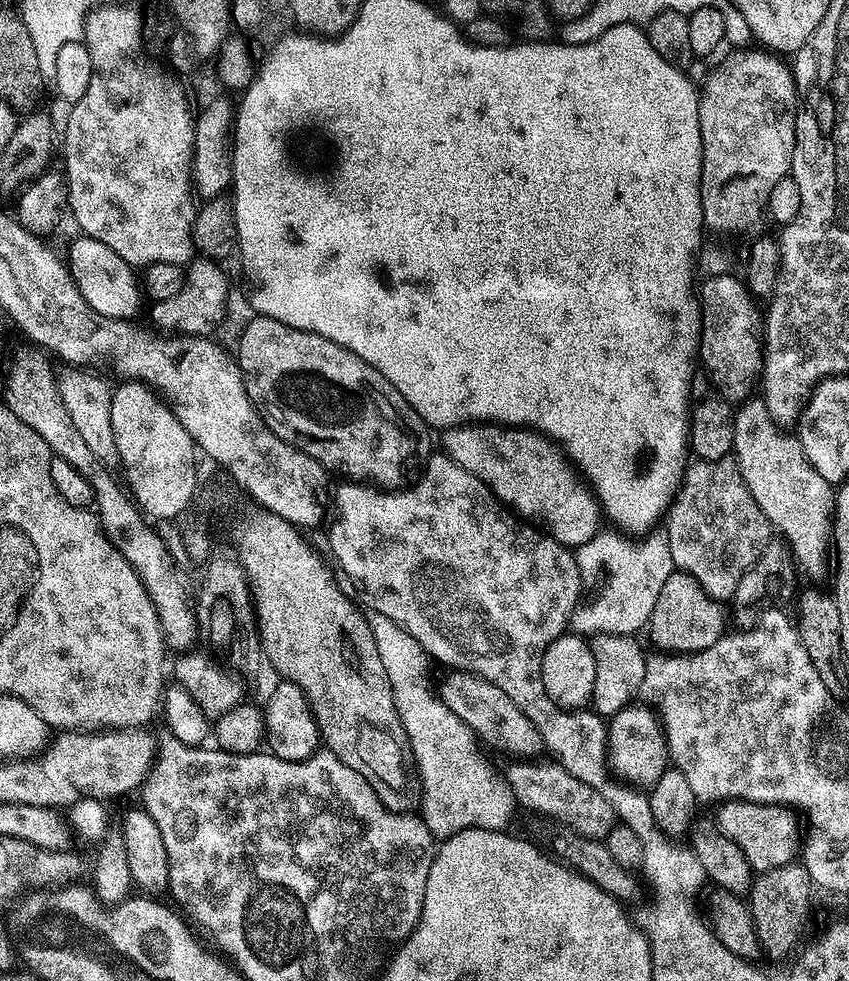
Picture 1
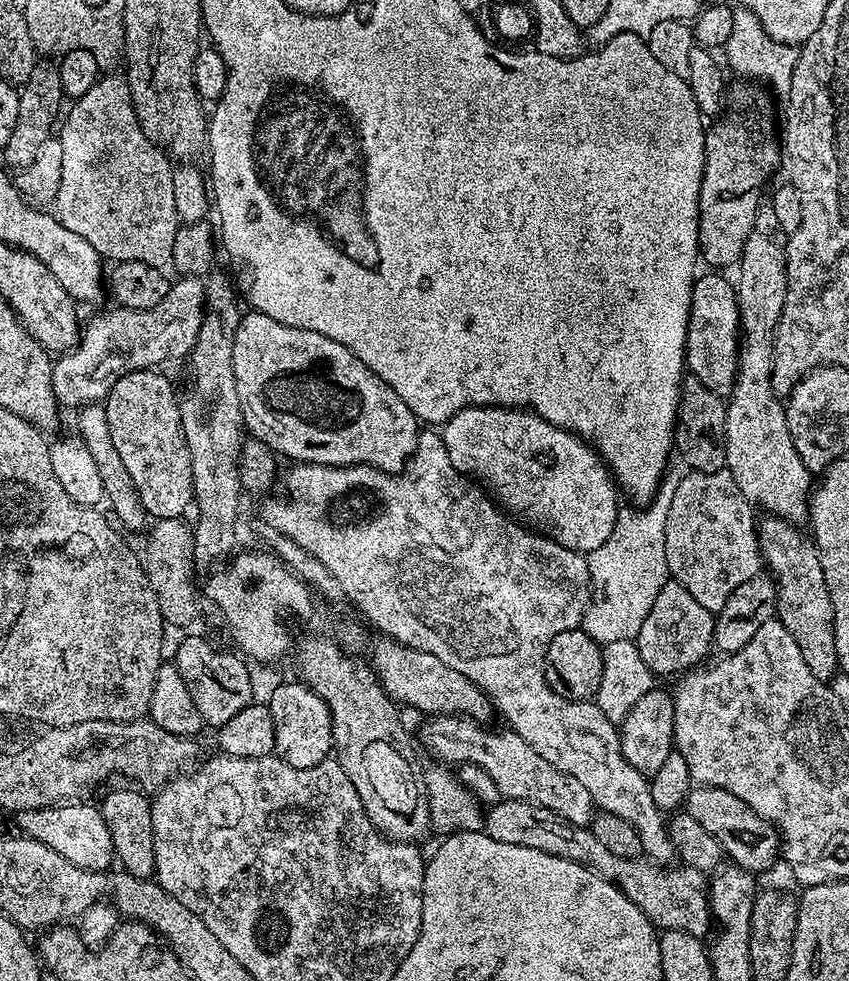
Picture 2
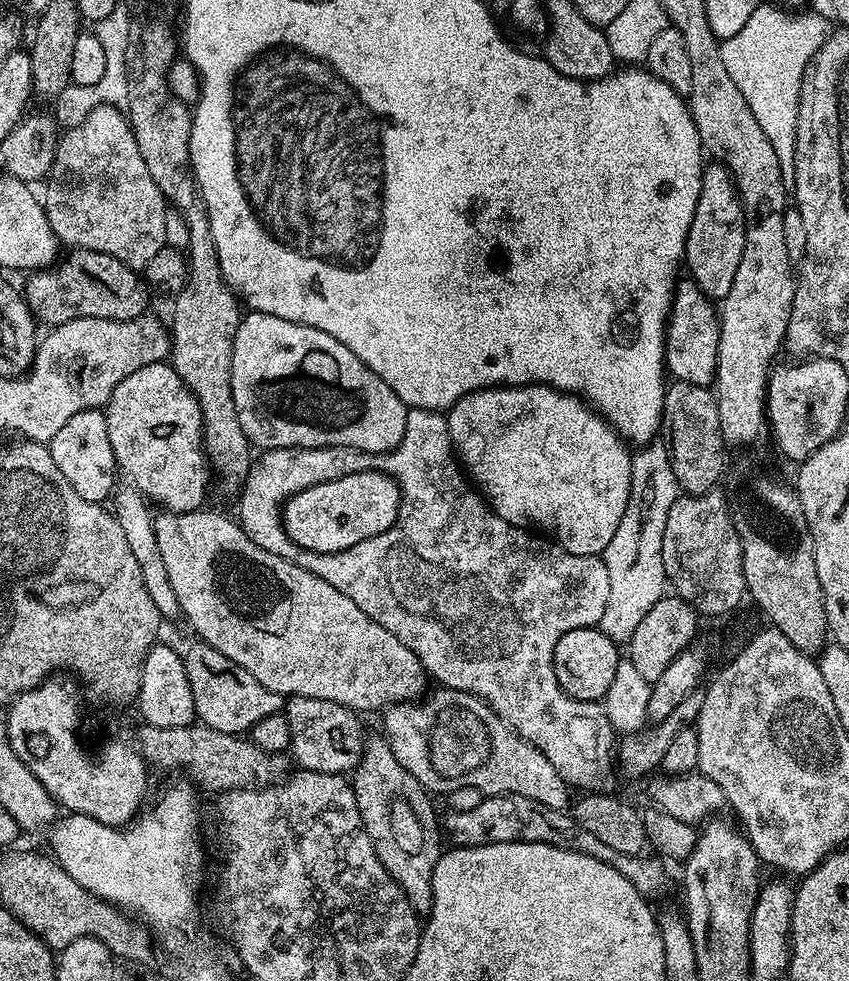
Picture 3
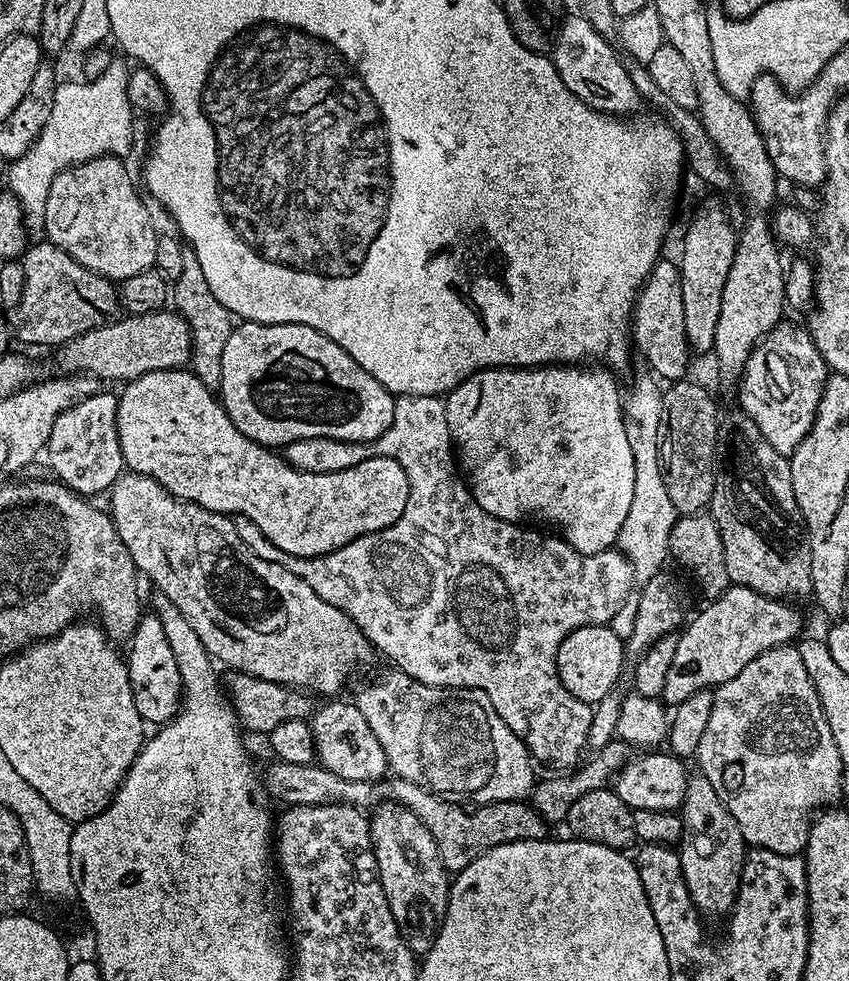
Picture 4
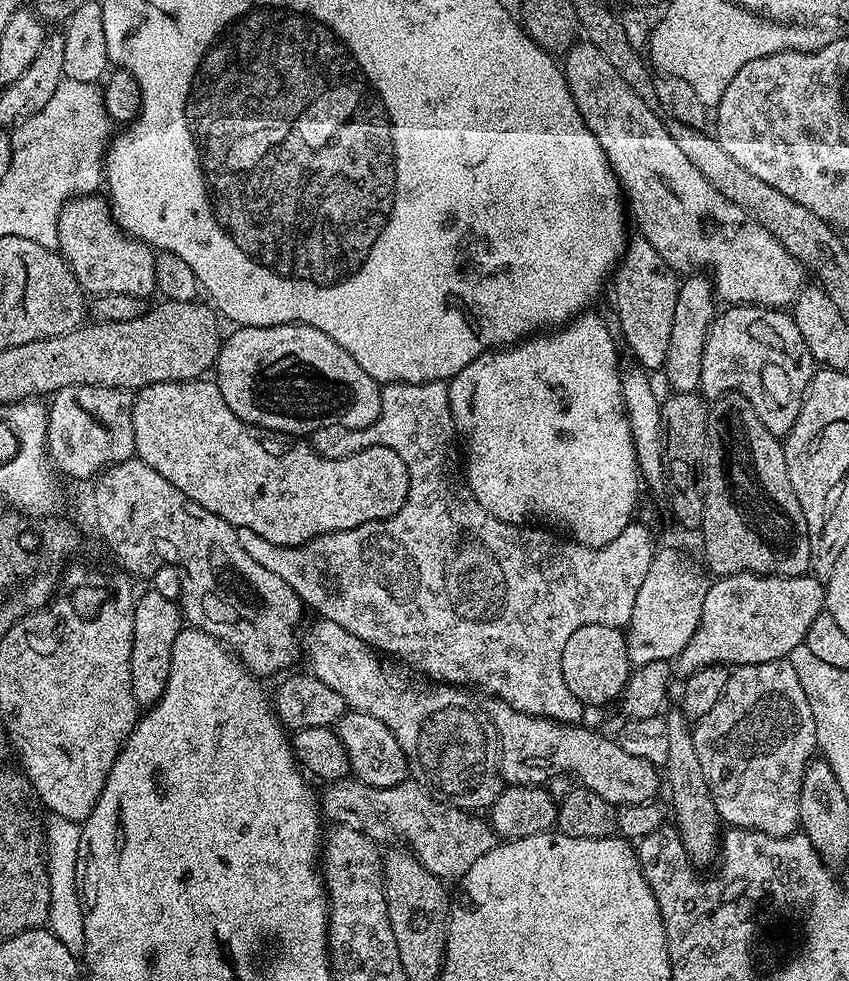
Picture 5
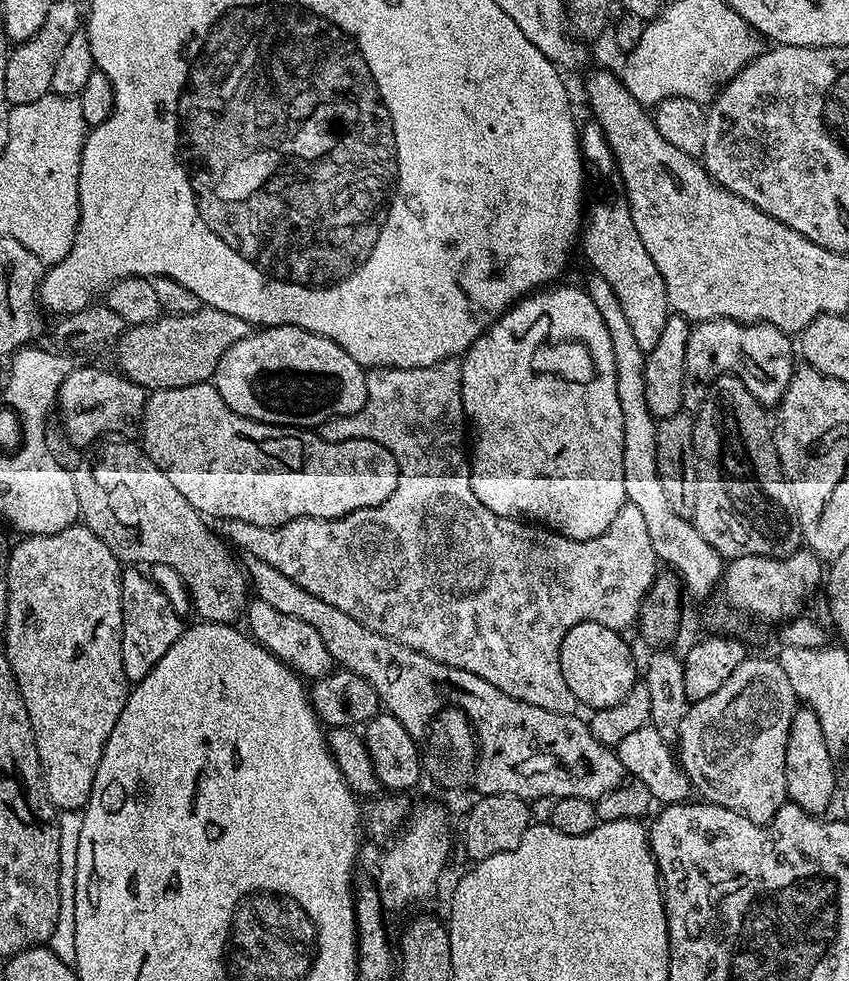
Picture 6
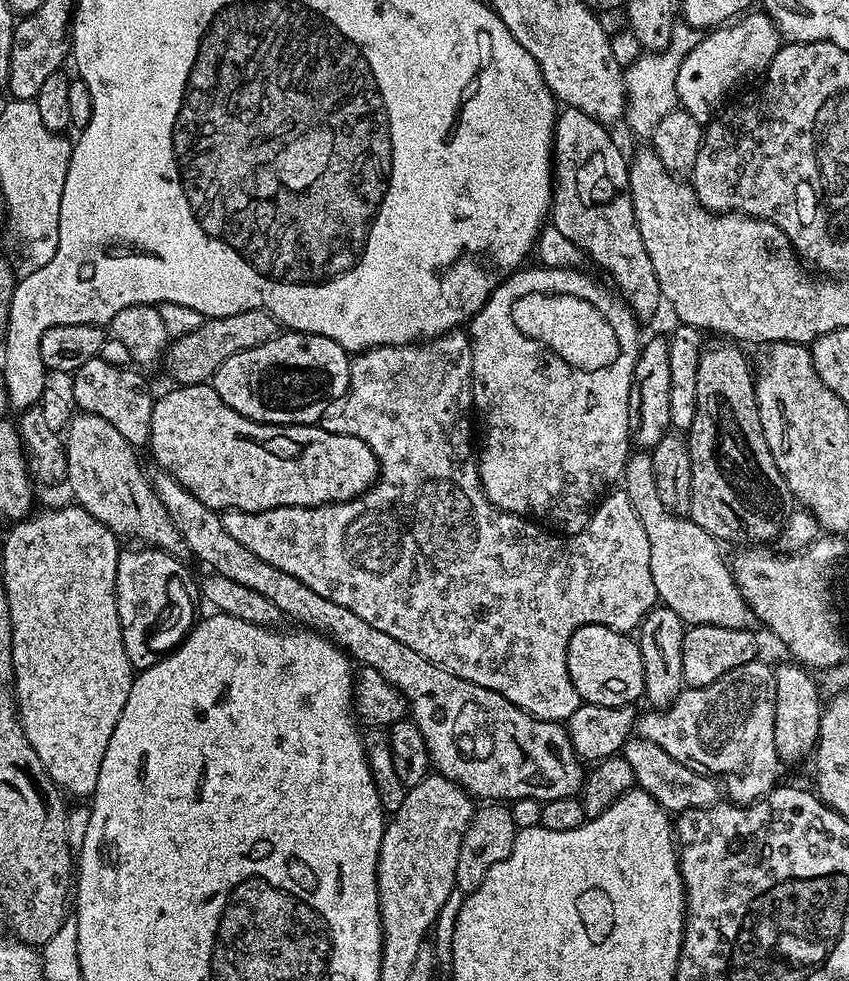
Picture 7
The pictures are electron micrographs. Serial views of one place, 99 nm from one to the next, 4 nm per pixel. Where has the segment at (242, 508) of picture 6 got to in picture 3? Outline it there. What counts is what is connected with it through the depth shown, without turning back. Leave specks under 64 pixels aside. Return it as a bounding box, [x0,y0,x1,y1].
[103,363,400,552]

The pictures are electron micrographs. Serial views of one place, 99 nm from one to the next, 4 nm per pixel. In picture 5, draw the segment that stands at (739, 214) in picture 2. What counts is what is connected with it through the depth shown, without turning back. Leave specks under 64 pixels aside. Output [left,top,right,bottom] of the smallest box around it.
[662,274,718,392]

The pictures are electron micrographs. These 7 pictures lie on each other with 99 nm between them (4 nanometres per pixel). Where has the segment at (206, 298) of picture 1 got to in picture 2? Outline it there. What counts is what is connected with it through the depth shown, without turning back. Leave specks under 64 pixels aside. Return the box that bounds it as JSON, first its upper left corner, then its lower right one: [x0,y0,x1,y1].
[52,276,205,410]

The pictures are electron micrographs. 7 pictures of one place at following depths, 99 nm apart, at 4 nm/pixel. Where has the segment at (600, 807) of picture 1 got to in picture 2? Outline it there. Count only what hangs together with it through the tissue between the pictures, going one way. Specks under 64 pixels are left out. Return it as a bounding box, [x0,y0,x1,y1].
[423,716,598,827]

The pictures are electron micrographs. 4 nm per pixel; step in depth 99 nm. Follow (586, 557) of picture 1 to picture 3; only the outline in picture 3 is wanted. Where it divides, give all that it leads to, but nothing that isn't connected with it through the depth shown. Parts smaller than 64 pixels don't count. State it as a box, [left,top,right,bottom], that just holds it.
[598,440,679,646]

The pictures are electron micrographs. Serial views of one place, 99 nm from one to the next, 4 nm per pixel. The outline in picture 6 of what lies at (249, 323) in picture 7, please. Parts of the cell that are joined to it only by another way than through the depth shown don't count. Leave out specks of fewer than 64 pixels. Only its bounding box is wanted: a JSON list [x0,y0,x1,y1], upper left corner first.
[116,306,250,390]

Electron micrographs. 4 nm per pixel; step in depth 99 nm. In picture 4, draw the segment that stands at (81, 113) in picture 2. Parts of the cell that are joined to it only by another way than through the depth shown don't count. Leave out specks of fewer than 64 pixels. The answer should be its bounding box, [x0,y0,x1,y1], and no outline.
[42,154,158,282]

